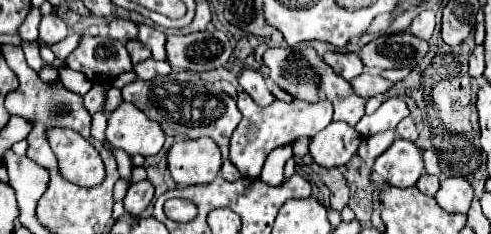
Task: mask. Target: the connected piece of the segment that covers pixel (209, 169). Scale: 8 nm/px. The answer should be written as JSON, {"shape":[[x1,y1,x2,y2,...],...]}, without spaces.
{"shape":[[207,137,175,141,167,151,167,167,177,185,207,185,221,169,221,151]]}

